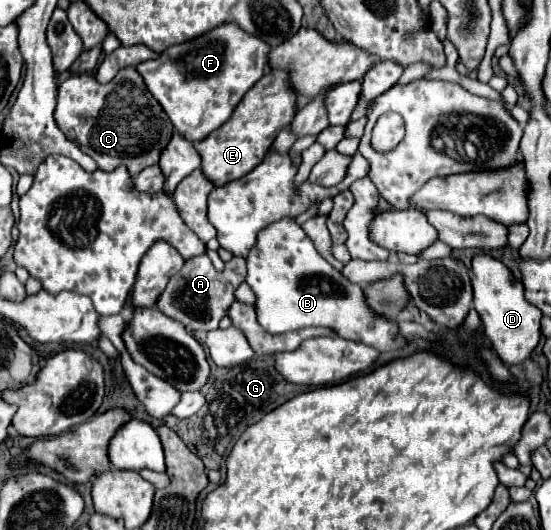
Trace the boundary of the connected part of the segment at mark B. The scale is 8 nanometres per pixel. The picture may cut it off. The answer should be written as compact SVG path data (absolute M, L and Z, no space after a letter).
M282 218L268 224L258 234L258 240L246 260L246 284L256 294L256 316L268 334L286 334L308 326L322 326L330 328L340 338L362 342L380 352L406 346L408 340L400 334L398 324L370 310L364 300L364 288L332 268L316 252L312 240L294 218Z

